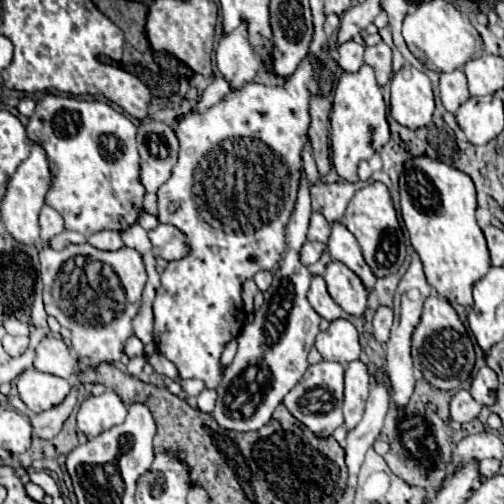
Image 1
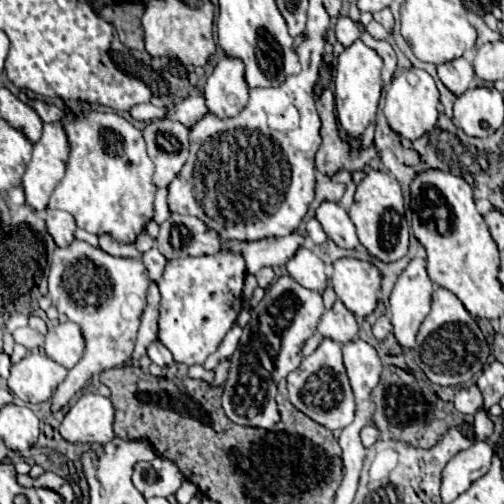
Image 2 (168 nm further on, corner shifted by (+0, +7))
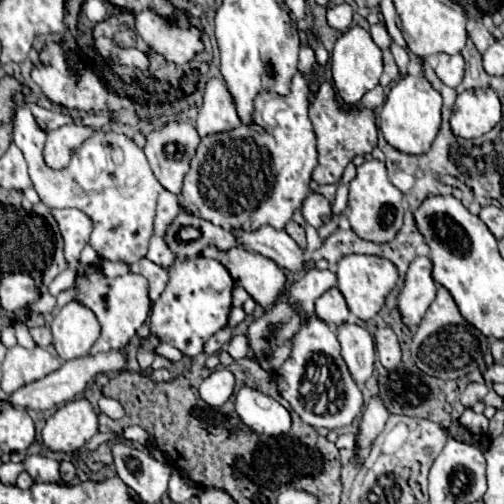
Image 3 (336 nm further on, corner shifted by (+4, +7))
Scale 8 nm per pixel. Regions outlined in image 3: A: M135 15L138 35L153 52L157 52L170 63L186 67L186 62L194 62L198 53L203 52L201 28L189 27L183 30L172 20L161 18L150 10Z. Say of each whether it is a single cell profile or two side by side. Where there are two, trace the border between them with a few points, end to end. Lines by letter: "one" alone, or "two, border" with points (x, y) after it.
A: one

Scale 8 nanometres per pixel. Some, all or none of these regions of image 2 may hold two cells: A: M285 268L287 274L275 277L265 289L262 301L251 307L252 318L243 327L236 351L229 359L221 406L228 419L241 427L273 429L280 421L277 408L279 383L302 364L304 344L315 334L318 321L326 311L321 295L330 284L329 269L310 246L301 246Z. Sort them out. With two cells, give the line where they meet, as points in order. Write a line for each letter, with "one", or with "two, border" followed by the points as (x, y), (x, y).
A: two, border (287, 274), (291, 275), (304, 287), (312, 289), (320, 295)

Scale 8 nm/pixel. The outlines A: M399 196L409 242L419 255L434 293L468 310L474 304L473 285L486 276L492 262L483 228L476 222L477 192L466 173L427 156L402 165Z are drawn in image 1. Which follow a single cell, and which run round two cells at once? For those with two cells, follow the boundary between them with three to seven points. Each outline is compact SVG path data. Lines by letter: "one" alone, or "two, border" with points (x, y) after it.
A: one

